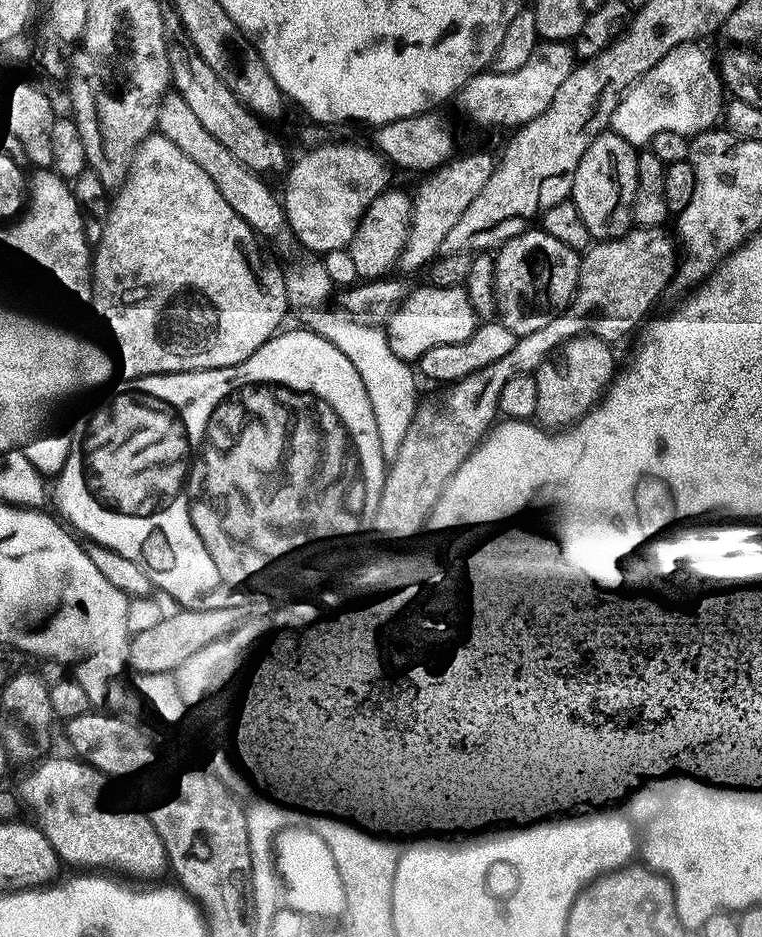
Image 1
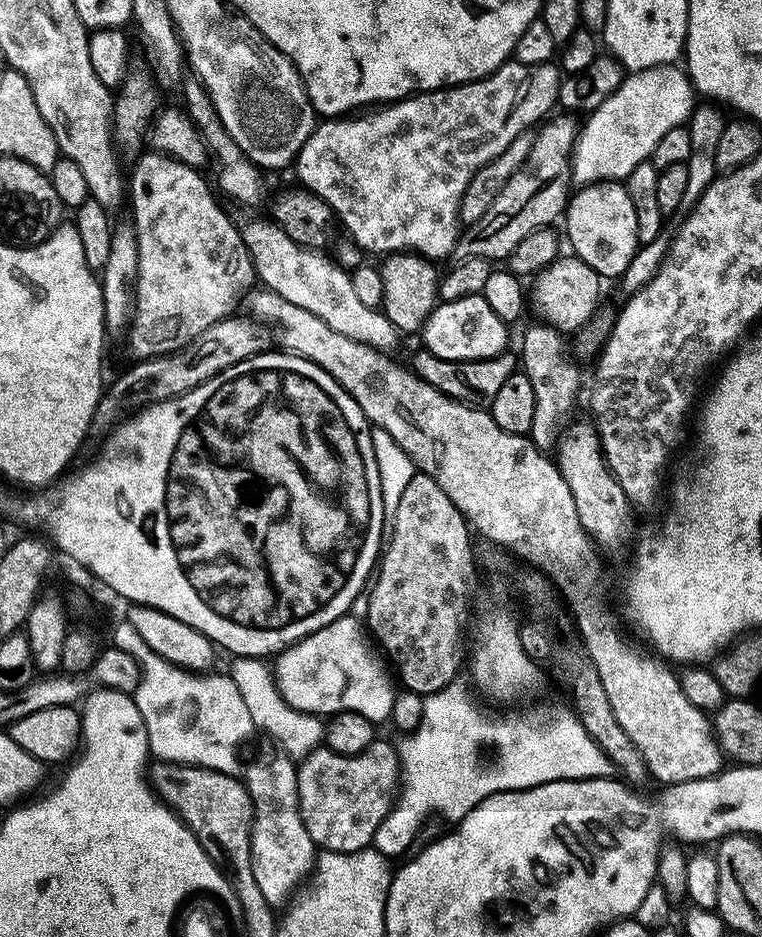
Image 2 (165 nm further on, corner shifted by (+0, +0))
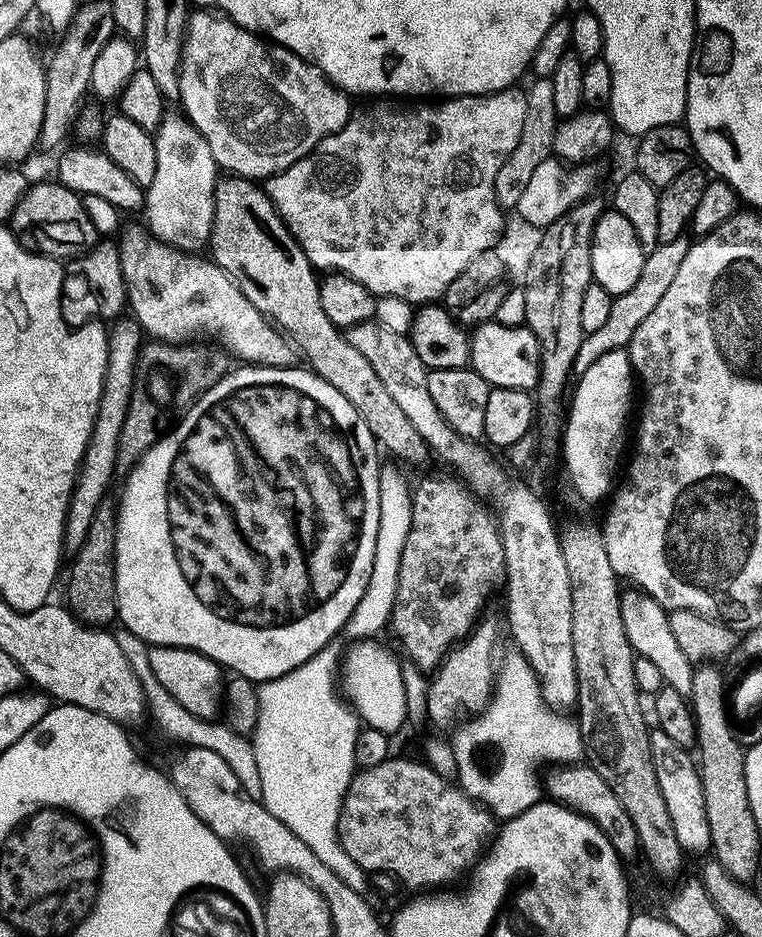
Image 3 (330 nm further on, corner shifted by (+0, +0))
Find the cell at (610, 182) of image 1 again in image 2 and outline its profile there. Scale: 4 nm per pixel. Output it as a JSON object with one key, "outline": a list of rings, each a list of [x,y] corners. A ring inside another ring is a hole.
{"outline":[[[601,182],[598,184],[589,184],[579,189],[580,193],[573,195],[569,199],[568,206],[566,209],[566,221],[568,220],[568,236],[566,232],[566,240],[572,243],[571,251],[580,259],[582,262],[586,262],[586,266],[590,266],[594,269],[598,275],[601,276],[605,281],[616,280],[619,281],[625,274],[626,270],[630,270],[630,262],[634,262],[637,252],[640,251],[642,245],[640,242],[640,235],[638,234],[638,213],[634,211],[634,201],[631,200],[630,194],[628,193],[627,187],[620,182]]]}

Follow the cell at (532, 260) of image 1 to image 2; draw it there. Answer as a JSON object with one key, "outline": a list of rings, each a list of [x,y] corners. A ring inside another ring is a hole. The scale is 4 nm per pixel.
{"outline":[[[575,254],[561,255],[559,260],[537,273],[531,281],[531,311],[533,308],[543,323],[561,334],[583,333],[601,311],[600,284],[602,285],[601,276],[590,266],[586,266],[586,262],[582,262]]]}

